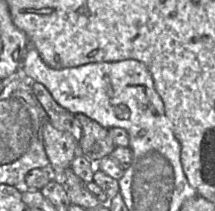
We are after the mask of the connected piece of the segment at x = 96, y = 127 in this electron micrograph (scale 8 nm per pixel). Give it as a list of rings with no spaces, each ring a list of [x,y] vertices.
[[[82,113],[75,114],[75,118],[82,128],[81,139],[78,141],[79,153],[90,162],[98,162],[109,156],[116,146],[108,129]]]

